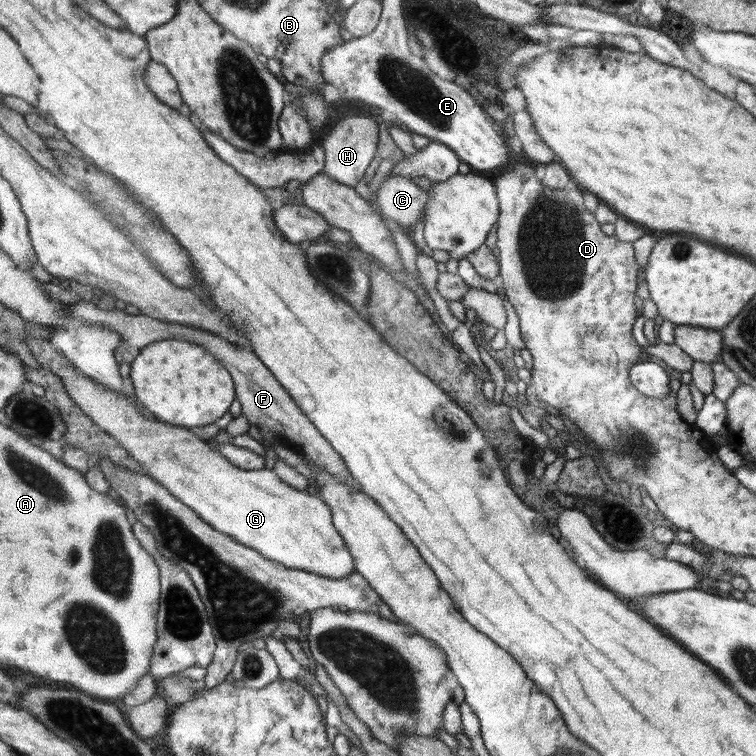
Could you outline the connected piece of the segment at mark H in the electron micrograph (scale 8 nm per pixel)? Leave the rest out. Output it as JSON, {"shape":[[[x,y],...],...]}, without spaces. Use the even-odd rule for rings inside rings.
{"shape":[[[350,116],[344,120],[338,120],[338,124],[330,130],[323,144],[325,163],[322,172],[328,178],[354,189],[354,186],[363,180],[368,166],[375,158],[374,154],[378,148],[378,124],[370,116]]]}

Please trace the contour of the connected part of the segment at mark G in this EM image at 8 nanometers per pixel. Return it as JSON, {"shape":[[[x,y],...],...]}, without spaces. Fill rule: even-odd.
{"shape":[[[28,335],[27,344],[41,368],[48,367],[62,378],[68,395],[84,414],[114,437],[142,465],[144,474],[156,479],[214,530],[288,568],[326,578],[348,578],[356,570],[354,558],[334,527],[330,507],[318,494],[291,487],[268,468],[244,470],[230,464],[215,446],[198,438],[194,430],[149,420],[135,410],[124,394],[99,388],[49,341]]]}

